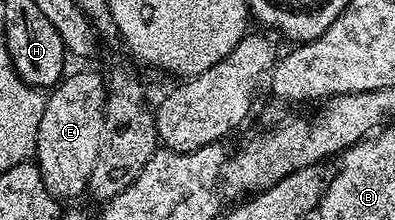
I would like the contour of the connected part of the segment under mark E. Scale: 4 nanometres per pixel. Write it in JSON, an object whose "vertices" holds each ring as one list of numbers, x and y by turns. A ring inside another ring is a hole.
{"vertices":[[72,72,46,96,36,145,36,163,42,172,44,186,62,202,89,189,106,121,108,89,105,79,94,72]]}

